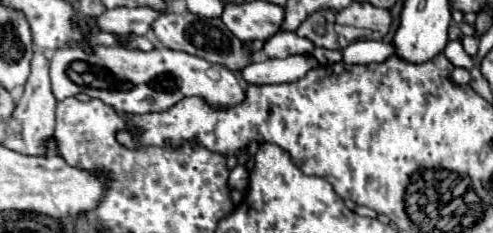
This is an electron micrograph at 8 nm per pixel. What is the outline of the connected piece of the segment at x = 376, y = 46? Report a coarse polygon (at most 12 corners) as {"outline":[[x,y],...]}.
{"outline":[[354,40],[342,50],[346,64],[384,62],[394,46]]}

